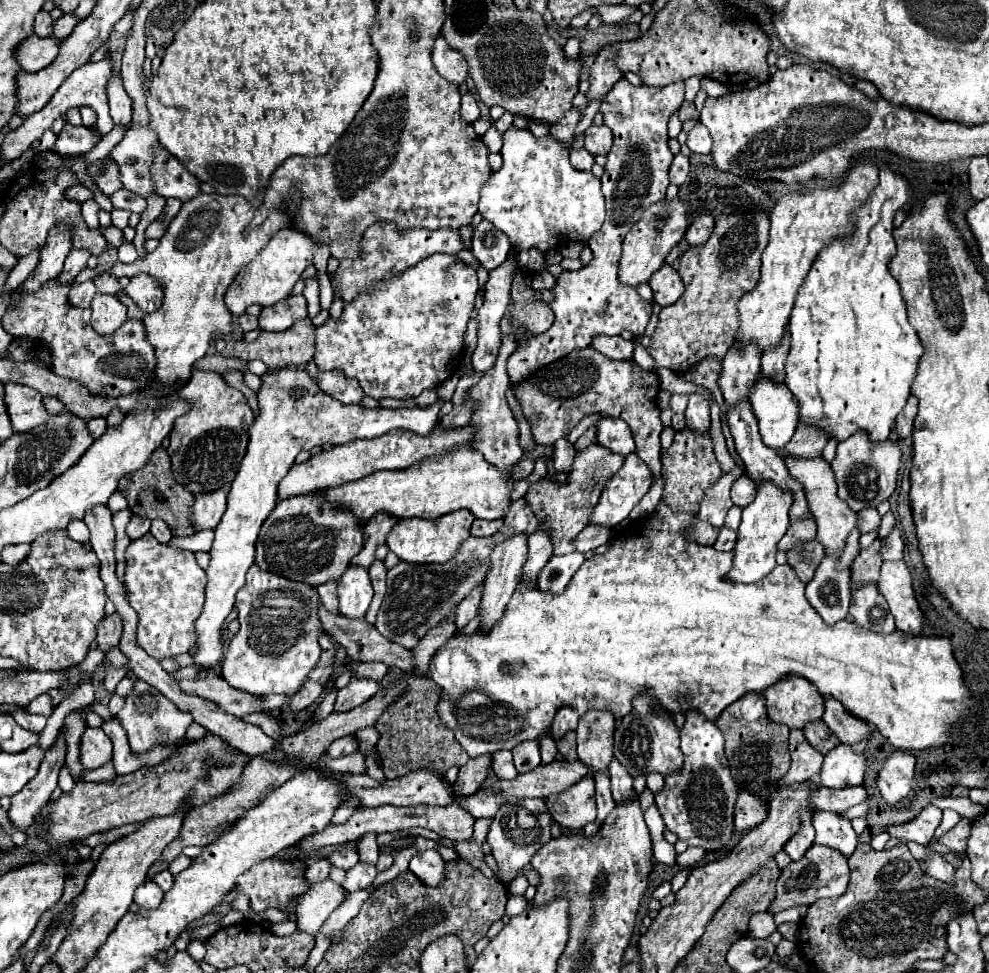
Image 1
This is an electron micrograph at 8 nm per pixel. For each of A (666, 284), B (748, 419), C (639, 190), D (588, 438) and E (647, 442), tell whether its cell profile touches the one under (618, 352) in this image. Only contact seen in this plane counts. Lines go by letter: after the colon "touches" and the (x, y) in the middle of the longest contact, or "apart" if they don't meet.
A: apart
B: apart
C: touches (604, 334)
D: apart
E: touches (609, 356)

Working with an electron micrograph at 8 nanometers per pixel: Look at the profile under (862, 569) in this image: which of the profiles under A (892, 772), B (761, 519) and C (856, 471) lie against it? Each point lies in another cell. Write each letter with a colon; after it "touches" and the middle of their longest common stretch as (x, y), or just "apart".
A: apart
B: apart
C: apart

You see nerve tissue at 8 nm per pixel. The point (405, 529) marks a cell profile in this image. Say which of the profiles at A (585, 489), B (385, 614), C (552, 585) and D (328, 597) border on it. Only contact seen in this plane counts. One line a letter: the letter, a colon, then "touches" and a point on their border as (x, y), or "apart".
A: apart
B: touches (435, 563)
C: apart
D: apart

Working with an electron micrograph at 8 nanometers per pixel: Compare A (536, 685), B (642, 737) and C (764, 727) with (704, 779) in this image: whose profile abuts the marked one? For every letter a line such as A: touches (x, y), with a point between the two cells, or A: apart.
A: touches (701, 714)
B: touches (683, 755)
C: touches (726, 757)

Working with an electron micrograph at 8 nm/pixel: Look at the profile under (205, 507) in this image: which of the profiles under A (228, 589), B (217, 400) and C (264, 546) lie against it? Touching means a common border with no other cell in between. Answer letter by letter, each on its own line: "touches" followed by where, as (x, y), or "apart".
A: touches (225, 508)
B: touches (213, 490)
C: apart

